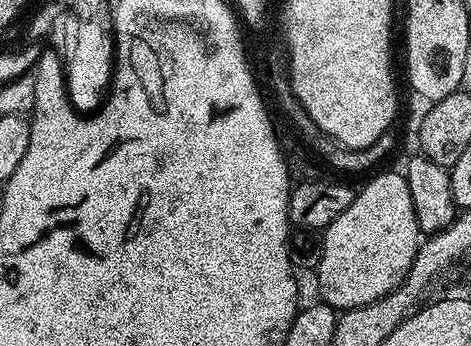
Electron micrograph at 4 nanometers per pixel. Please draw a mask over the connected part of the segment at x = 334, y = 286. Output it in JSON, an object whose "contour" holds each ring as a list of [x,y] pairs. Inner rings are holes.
{"contour":[[[386,170],[383,174],[375,173],[370,183],[355,193],[352,204],[321,235],[322,255],[316,271],[318,290],[322,293],[321,301],[341,312],[372,304],[388,292],[395,290],[406,278],[408,268],[420,245],[420,231],[416,224],[416,212],[412,208],[412,192],[408,192],[405,173]]]}

